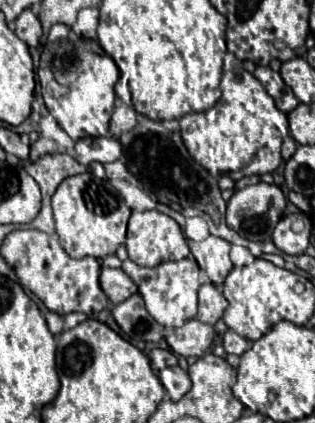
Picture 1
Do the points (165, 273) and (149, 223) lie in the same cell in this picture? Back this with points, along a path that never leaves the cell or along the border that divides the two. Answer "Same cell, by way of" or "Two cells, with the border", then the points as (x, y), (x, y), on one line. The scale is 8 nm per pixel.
Two cells, with the border (129, 259), (132, 260), (132, 262), (139, 264), (140, 266), (154, 267), (159, 266), (164, 262), (173, 262), (183, 260), (184, 258), (186, 258)

